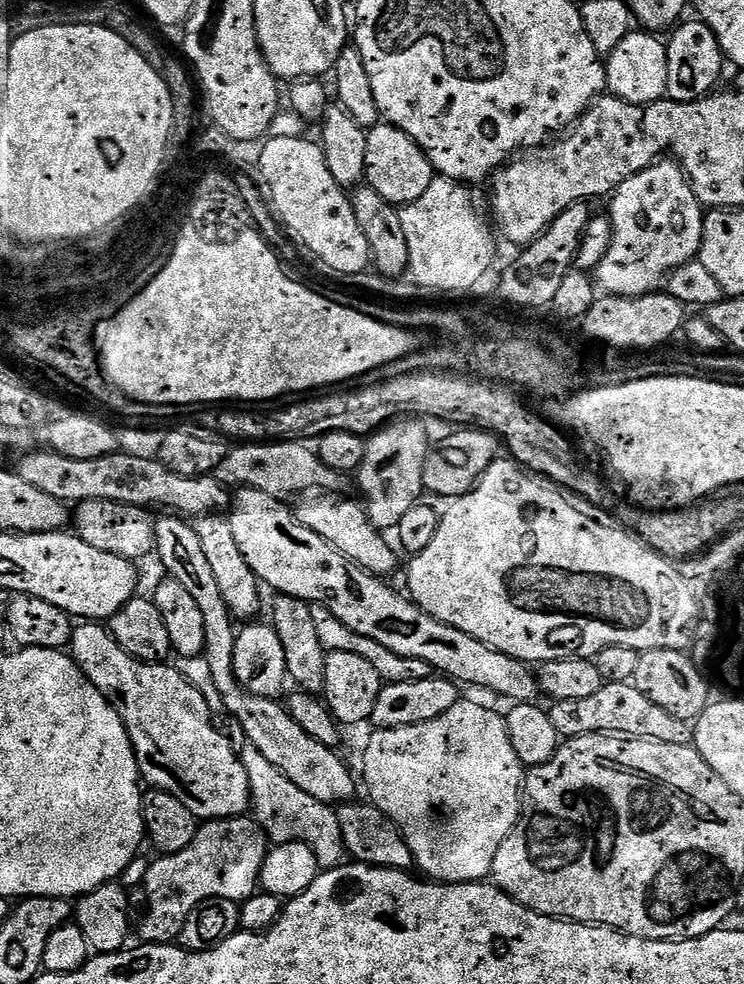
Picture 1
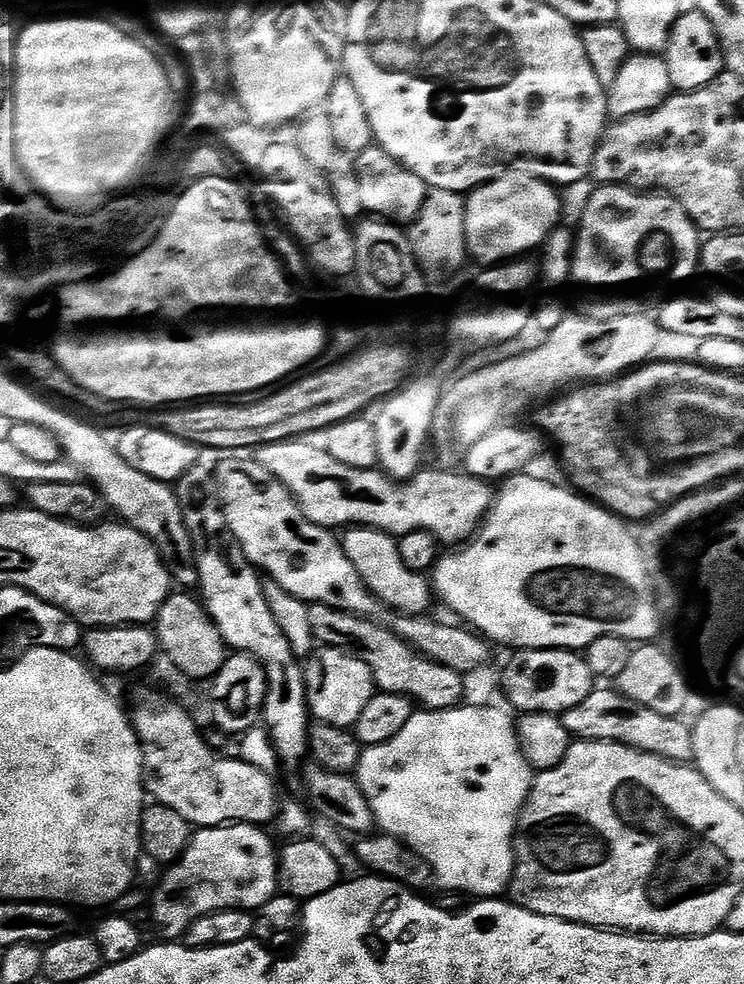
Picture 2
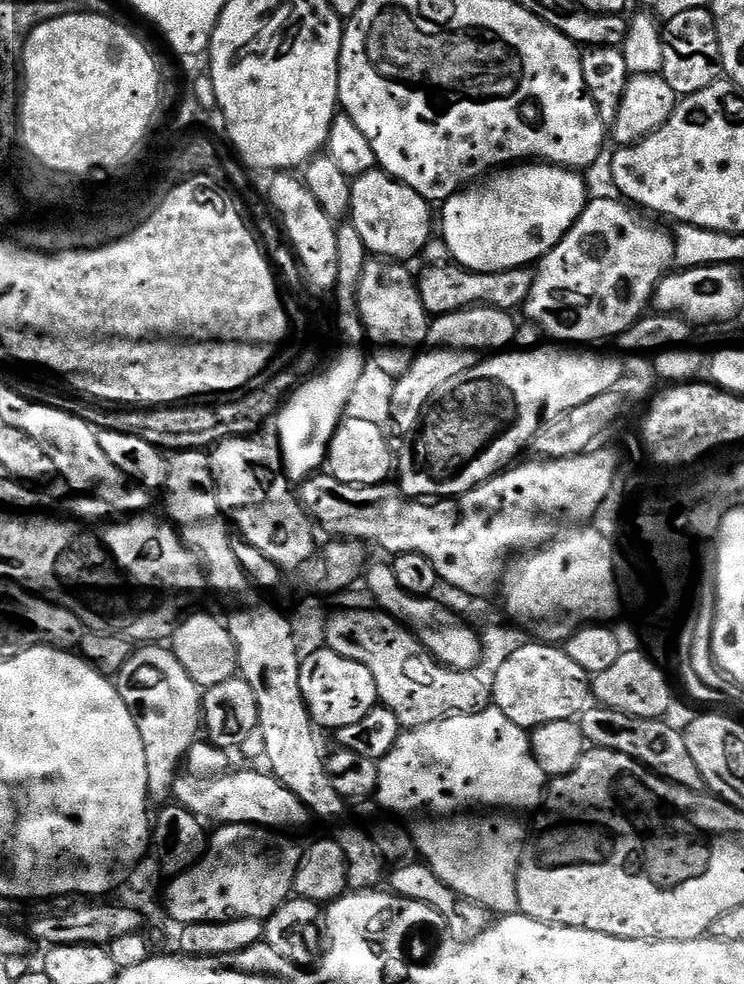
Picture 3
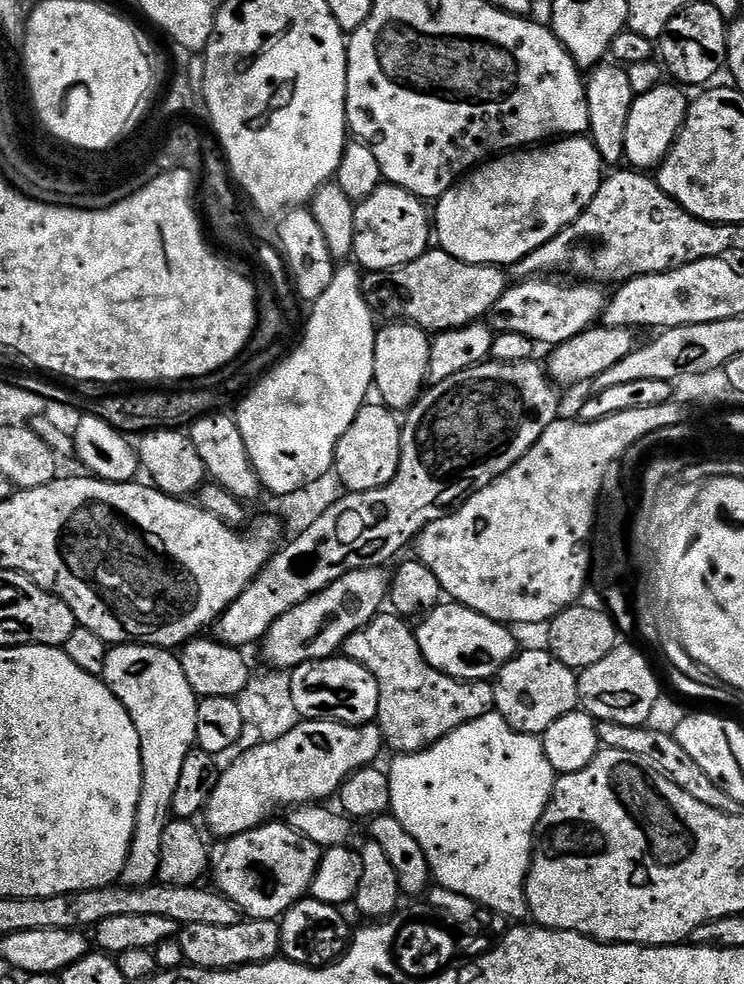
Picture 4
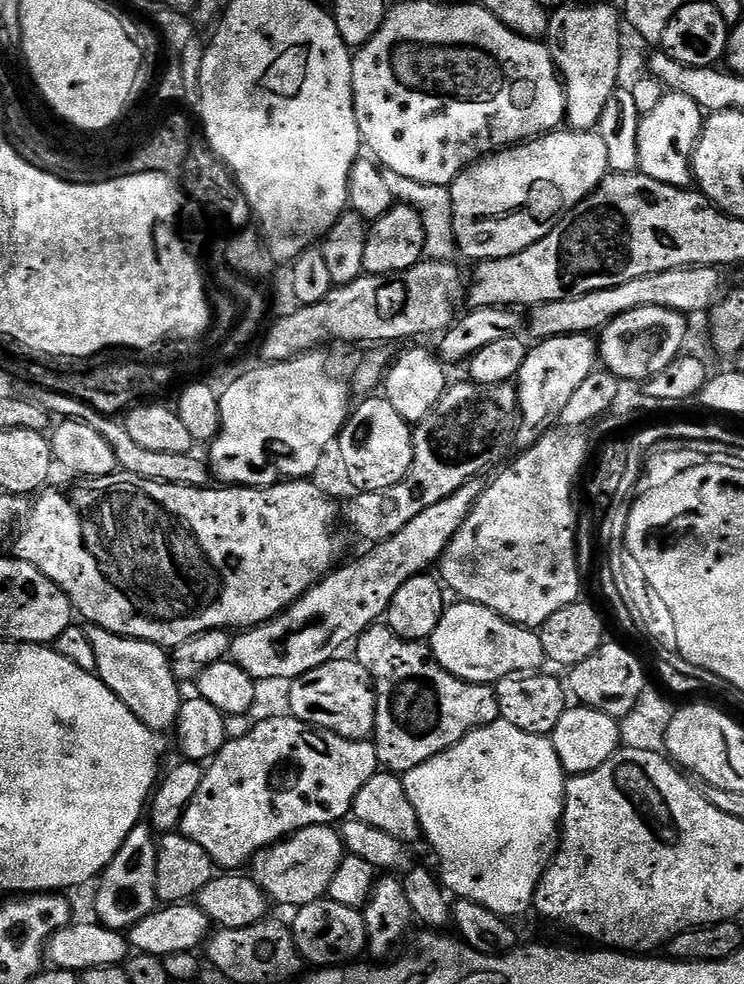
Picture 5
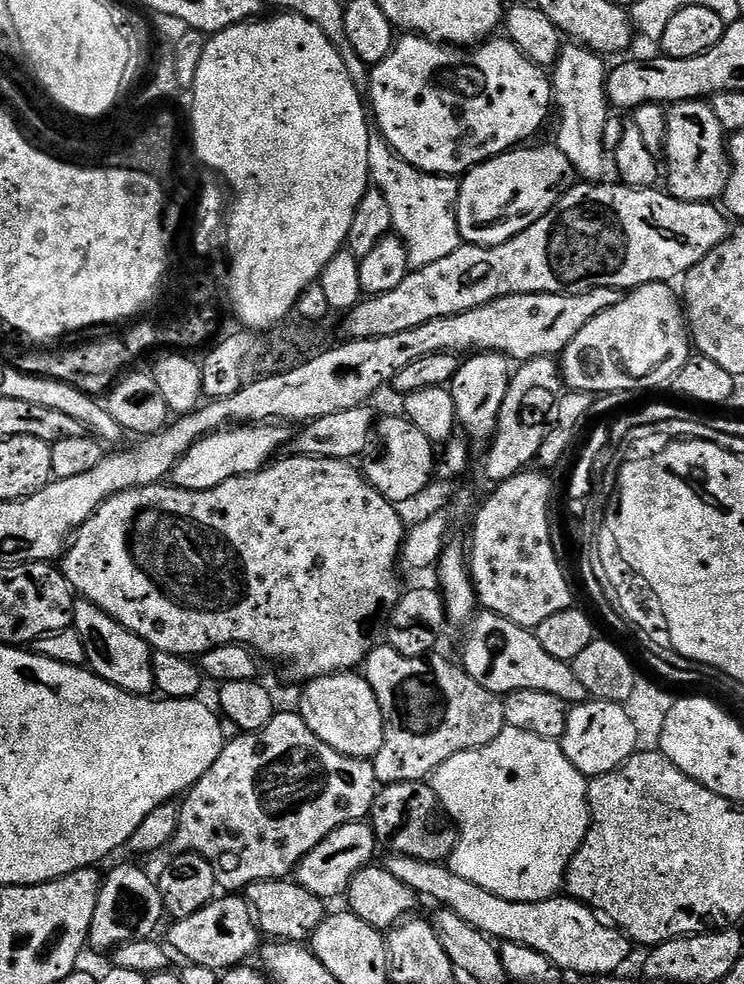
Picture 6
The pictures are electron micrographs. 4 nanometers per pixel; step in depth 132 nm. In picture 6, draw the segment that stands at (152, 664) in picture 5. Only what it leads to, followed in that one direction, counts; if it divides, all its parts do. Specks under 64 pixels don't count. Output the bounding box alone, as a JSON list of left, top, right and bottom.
[72,598,153,696]

